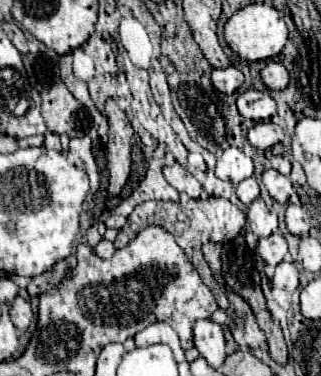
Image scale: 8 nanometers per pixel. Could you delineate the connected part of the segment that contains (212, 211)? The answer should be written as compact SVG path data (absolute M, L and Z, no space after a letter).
M205 196L205 198L189 199L183 206L179 202L157 202L157 200L149 200L149 202L143 202L141 206L135 206L133 214L127 218L127 224L119 230L117 238L115 238L115 248L123 248L127 246L143 228L147 226L161 226L165 228L169 234L175 234L179 238L179 246L183 248L183 252L187 254L187 258L193 262L195 270L199 272L201 280L211 288L217 304L221 310L227 310L229 302L225 298L225 292L219 288L219 284L215 282L205 258L201 251L201 236L205 240L217 243L223 243L224 240L234 240L235 236L243 230L247 218L245 218L245 212L239 210L235 204L231 204L229 200L225 198L213 198L213 196Z

